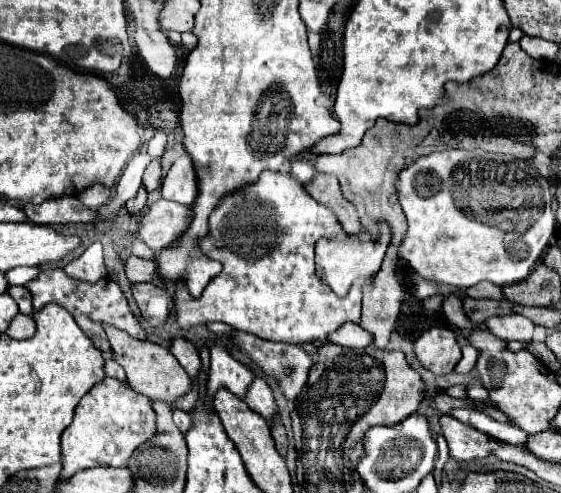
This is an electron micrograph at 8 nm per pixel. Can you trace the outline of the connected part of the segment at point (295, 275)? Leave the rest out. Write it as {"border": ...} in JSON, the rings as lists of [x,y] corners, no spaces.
{"border":[[[262,172],[254,186],[232,194],[210,216],[210,234],[202,238],[200,246],[210,258],[222,262],[222,272],[214,276],[202,292],[202,298],[192,300],[182,286],[176,286],[176,314],[182,328],[192,328],[208,322],[224,322],[236,330],[250,332],[258,338],[272,342],[314,342],[326,340],[330,332],[338,330],[344,322],[360,322],[360,286],[350,290],[346,298],[338,298],[328,286],[322,286],[314,266],[316,240],[324,236],[342,236],[342,228],[332,210],[318,204],[302,184],[286,172]]]}

